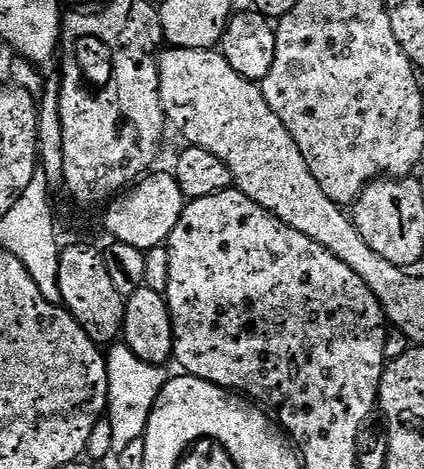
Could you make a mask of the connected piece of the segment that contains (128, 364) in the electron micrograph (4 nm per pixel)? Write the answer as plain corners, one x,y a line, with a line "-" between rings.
116,343
107,350
106,353
107,372
108,372
108,408
106,410
106,419
110,423
110,435
114,439
112,444
112,453
124,453
132,444
143,442
144,432
148,426
148,420
152,414
154,403
158,399
158,395
162,391
162,387
170,379
164,365
151,365
142,359
138,359
138,355
134,355
134,351
130,351
130,347
123,343

